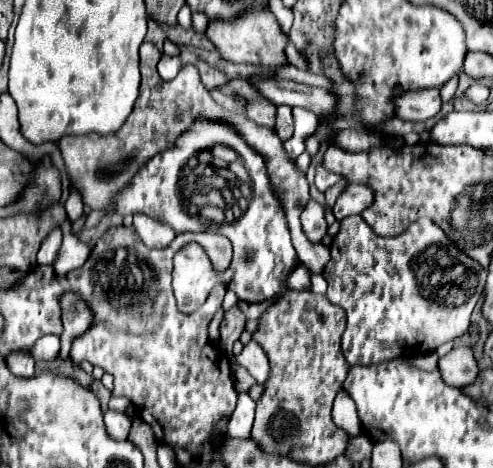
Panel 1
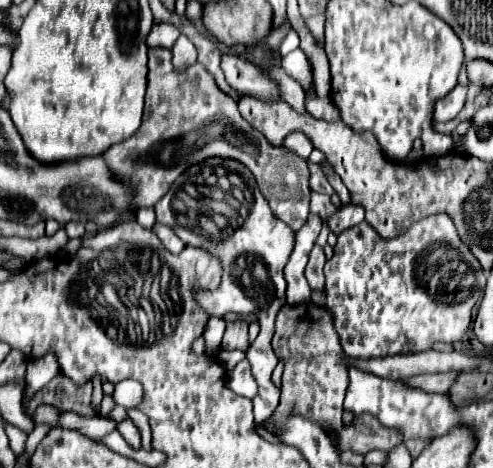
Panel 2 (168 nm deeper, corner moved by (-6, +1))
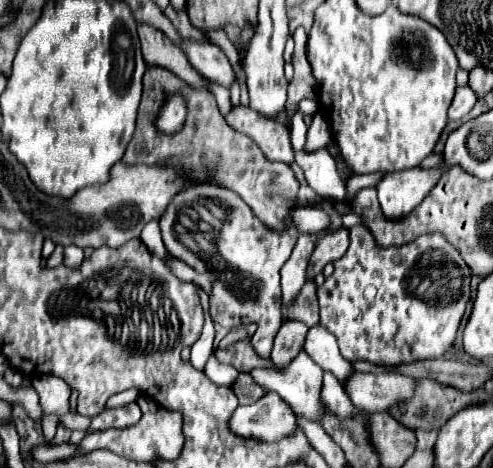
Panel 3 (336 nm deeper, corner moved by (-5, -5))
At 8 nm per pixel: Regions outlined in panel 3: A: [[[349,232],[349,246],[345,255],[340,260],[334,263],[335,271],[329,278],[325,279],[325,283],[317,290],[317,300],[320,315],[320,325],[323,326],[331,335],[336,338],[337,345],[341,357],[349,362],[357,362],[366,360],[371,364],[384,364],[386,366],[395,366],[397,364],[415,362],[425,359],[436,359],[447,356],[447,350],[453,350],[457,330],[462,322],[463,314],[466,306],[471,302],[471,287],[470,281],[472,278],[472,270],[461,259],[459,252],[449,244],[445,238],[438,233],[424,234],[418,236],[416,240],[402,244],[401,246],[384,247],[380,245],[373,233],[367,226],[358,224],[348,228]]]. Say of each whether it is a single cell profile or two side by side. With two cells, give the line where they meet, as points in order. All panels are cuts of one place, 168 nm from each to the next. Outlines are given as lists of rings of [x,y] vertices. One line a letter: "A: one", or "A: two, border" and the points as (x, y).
A: one

